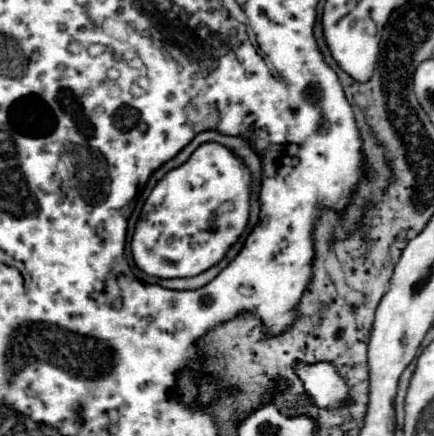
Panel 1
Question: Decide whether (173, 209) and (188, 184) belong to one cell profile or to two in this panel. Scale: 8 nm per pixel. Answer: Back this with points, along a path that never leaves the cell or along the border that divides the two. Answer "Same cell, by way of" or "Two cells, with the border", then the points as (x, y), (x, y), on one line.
Same cell, by way of (181, 196)

